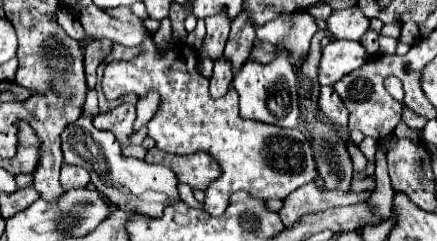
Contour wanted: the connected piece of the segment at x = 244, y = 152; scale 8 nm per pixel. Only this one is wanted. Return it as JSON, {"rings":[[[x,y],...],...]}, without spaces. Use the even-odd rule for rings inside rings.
{"rings":[[[151,36],[147,38],[147,42],[143,42],[143,48],[145,48],[145,52],[135,58],[139,64],[137,64],[137,68],[133,68],[133,80],[125,80],[125,90],[117,92],[109,100],[115,100],[115,98],[125,96],[129,92],[135,92],[137,96],[143,96],[149,90],[157,90],[161,94],[159,116],[155,116],[149,122],[149,136],[155,140],[155,146],[159,150],[169,152],[169,154],[193,154],[193,152],[199,152],[199,150],[209,152],[219,162],[219,166],[223,170],[221,178],[215,180],[205,192],[205,204],[203,204],[205,212],[209,212],[211,216],[223,214],[225,208],[227,208],[229,196],[237,190],[251,190],[251,194],[255,194],[257,198],[263,198],[263,200],[271,200],[271,198],[285,200],[293,190],[297,190],[299,186],[315,180],[317,170],[315,170],[311,146],[309,146],[309,142],[307,142],[307,138],[303,136],[301,130],[267,126],[263,122],[251,122],[251,120],[239,118],[239,96],[235,94],[235,88],[231,88],[227,96],[223,96],[219,100],[213,100],[209,96],[209,80],[205,80],[197,72],[197,54],[195,54],[193,48],[175,46],[173,50],[161,52],[153,44]]]}

